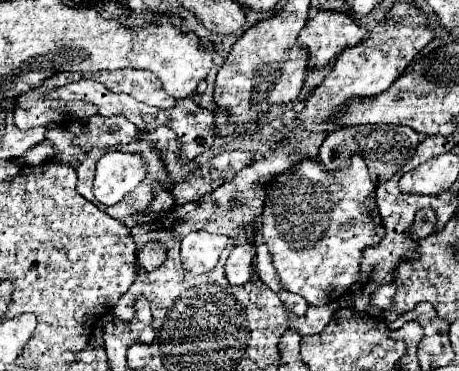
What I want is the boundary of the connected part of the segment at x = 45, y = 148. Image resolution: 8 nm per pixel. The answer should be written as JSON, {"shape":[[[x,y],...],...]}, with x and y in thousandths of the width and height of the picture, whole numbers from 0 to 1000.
{"shape":[[[94,377],[94,383],[85,383],[81,394],[72,394],[68,404],[59,404],[54,415],[46,415],[46,426],[41,426],[41,437],[46,442],[68,442],[68,447],[76,447],[76,442],[89,442],[89,437],[98,437],[98,431],[107,431],[107,426],[115,426],[124,415],[124,404],[120,404],[120,388],[111,383],[111,377]]]}

